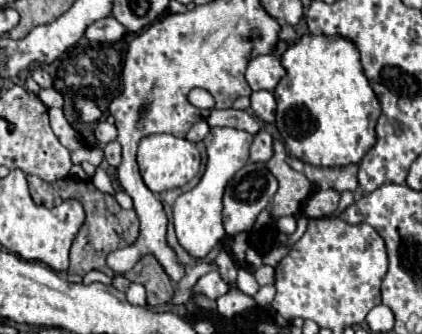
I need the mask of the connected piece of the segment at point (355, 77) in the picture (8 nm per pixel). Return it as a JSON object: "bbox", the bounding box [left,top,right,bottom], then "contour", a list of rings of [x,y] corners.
{"bbox":[275,35,381,167],"contour":[[[303,35],[301,39],[297,39],[293,45],[287,47],[287,51],[281,55],[281,65],[283,69],[287,71],[285,77],[281,79],[281,83],[277,85],[275,89],[275,101],[277,101],[277,129],[285,141],[285,145],[289,147],[289,153],[297,159],[305,159],[305,163],[317,163],[317,167],[339,167],[339,165],[345,165],[345,163],[359,163],[361,161],[361,155],[365,155],[365,151],[369,151],[369,147],[373,147],[375,143],[375,123],[381,115],[381,105],[363,73],[363,67],[361,67],[361,61],[359,61],[359,51],[357,47],[345,39],[345,37],[327,37],[327,35]]]}

